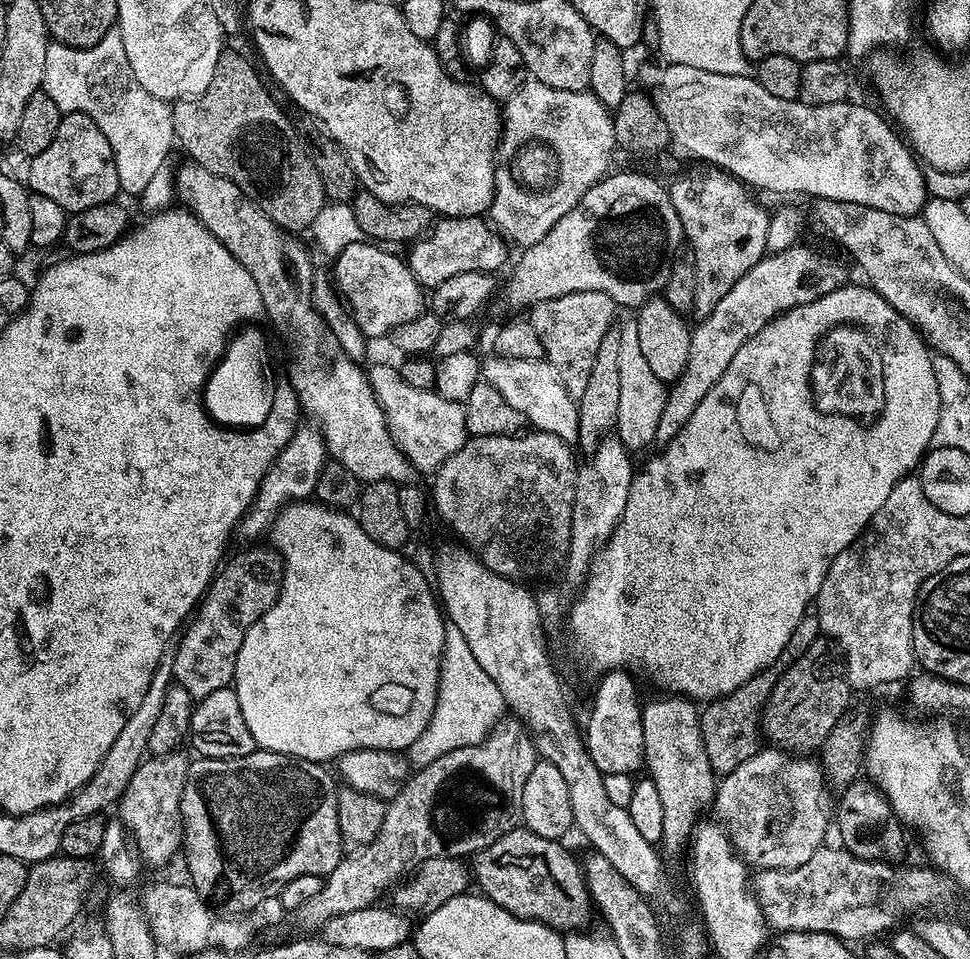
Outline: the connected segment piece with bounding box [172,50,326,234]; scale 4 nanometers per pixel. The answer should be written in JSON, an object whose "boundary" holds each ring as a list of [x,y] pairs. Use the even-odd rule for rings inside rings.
{"boundary":[[[224,50],[221,56],[218,58],[217,69],[214,70],[213,81],[210,82],[209,89],[204,92],[203,95],[195,98],[179,99],[172,104],[173,112],[173,128],[175,143],[181,148],[184,147],[188,151],[187,159],[200,165],[200,167],[210,170],[214,174],[218,174],[222,178],[226,178],[230,182],[234,182],[237,192],[242,196],[248,197],[248,199],[254,201],[258,207],[271,218],[272,221],[283,228],[286,232],[293,234],[300,234],[300,231],[311,229],[314,218],[317,217],[318,212],[322,210],[326,203],[326,197],[322,190],[322,178],[318,178],[318,170],[314,170],[314,162],[310,162],[308,157],[308,150],[305,141],[296,133],[294,125],[288,121],[288,116],[282,109],[276,105],[275,100],[271,94],[268,93],[267,88],[263,82],[260,81],[260,76],[256,73],[256,68],[247,60],[244,56],[239,56],[236,52],[230,52],[230,50]]]}

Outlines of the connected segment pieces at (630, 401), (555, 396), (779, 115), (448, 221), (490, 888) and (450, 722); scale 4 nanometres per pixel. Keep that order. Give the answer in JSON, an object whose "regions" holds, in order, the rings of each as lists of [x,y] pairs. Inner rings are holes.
{"regions":[[[[628,318],[625,324],[619,325],[620,341],[622,342],[622,358],[618,360],[620,372],[620,397],[618,397],[618,418],[615,433],[618,439],[629,450],[644,448],[655,441],[658,422],[662,418],[666,399],[666,384],[654,376],[646,362],[645,355],[638,344],[638,326],[635,319]]],[[[489,355],[488,361],[482,364],[483,383],[494,386],[514,410],[524,415],[525,421],[535,431],[554,434],[567,444],[575,445],[580,438],[578,414],[580,405],[577,397],[571,396],[554,366],[547,358],[520,358],[511,360],[505,356]]],[[[668,64],[665,69],[660,76],[660,85],[654,91],[656,108],[666,122],[671,143],[685,148],[696,159],[693,161],[721,168],[752,190],[761,188],[764,192],[777,192],[780,196],[801,192],[816,200],[858,202],[858,206],[870,206],[899,216],[923,213],[930,199],[925,169],[902,139],[901,133],[879,111],[876,113],[864,104],[853,102],[814,106],[805,104],[801,99],[774,98],[774,94],[769,94],[759,80],[748,74],[710,74],[710,70],[677,64]]],[[[480,216],[440,218],[407,249],[409,252],[406,253],[406,259],[409,270],[416,275],[416,280],[425,289],[431,290],[446,282],[446,278],[454,278],[454,274],[499,273],[499,268],[504,264],[504,247],[504,237]]],[[[518,826],[498,842],[490,842],[470,860],[470,876],[481,893],[502,910],[523,920],[541,920],[561,934],[575,932],[583,920],[594,916],[594,903],[584,883],[584,870],[560,840],[542,838],[529,828]]],[[[449,623],[444,641],[444,657],[440,663],[438,702],[434,706],[434,714],[426,730],[422,730],[417,740],[406,749],[407,759],[413,765],[423,766],[434,762],[434,758],[442,754],[450,754],[450,750],[462,750],[462,746],[474,746],[491,734],[505,712],[506,705],[502,698],[502,690],[498,690],[498,686],[494,686],[486,670],[478,666],[458,626]]]]}

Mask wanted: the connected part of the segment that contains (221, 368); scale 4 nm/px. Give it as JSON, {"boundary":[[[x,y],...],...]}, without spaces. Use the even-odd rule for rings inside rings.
{"boundary":[[[254,326],[239,329],[228,341],[224,355],[221,356],[216,368],[208,376],[207,385],[204,387],[204,408],[208,415],[224,427],[247,430],[261,425],[270,414],[270,407],[275,404],[275,381],[272,380],[270,370],[270,354],[265,336]]]}

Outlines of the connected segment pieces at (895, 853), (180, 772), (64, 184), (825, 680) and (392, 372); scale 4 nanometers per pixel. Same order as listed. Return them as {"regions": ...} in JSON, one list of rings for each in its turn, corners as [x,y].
{"regions":[[[[858,778],[837,799],[834,822],[838,824],[841,845],[860,860],[899,863],[906,852],[905,829],[884,793],[868,778]]],[[[180,750],[163,752],[161,756],[149,755],[134,770],[133,777],[130,778],[129,784],[119,798],[118,819],[128,829],[132,843],[136,845],[141,860],[149,869],[150,867],[162,867],[175,852],[177,855],[181,847],[184,838],[184,820],[180,817],[180,807],[182,806],[182,790],[186,786],[189,763],[189,757],[184,757]]],[[[63,113],[50,146],[46,146],[42,154],[31,157],[27,164],[27,187],[35,195],[58,202],[69,214],[113,203],[121,195],[110,143],[86,114]]],[[[817,638],[805,652],[776,677],[776,685],[764,704],[762,736],[769,745],[793,754],[812,754],[823,748],[830,730],[853,703],[854,689],[848,683],[844,657],[833,641]]],[[[376,364],[370,368],[372,389],[382,406],[392,439],[417,473],[435,473],[446,460],[470,439],[464,405],[459,400],[447,400],[435,390],[418,390],[402,378],[399,367]]]]}

